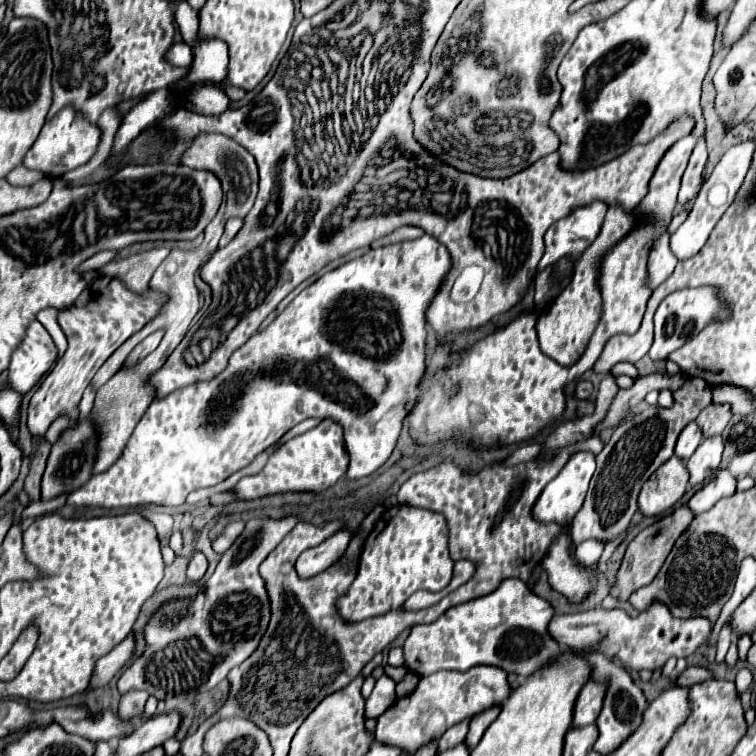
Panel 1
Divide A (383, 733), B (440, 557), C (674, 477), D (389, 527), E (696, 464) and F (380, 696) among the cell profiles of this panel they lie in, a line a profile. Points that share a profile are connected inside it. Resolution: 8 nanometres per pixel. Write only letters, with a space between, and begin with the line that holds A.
A
B D
C
E
F

